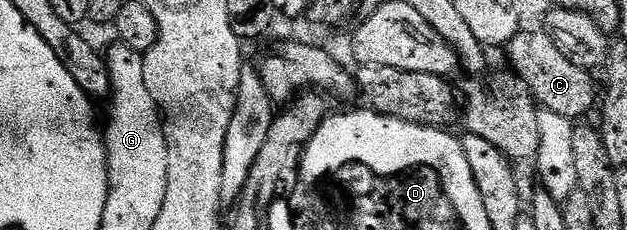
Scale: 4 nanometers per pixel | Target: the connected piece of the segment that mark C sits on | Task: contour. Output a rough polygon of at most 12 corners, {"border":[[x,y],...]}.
{"border":[[519,29],[508,53],[541,109],[582,120],[594,77],[549,34]]}

